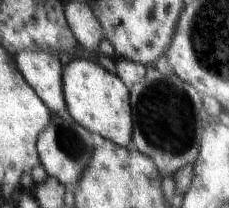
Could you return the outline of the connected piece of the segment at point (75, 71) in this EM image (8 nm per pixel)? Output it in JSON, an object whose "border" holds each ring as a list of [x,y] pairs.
{"border":[[[74,59],[62,66],[62,81],[68,113],[78,125],[120,147],[133,143],[129,88],[116,74],[108,73],[88,59]]]}

